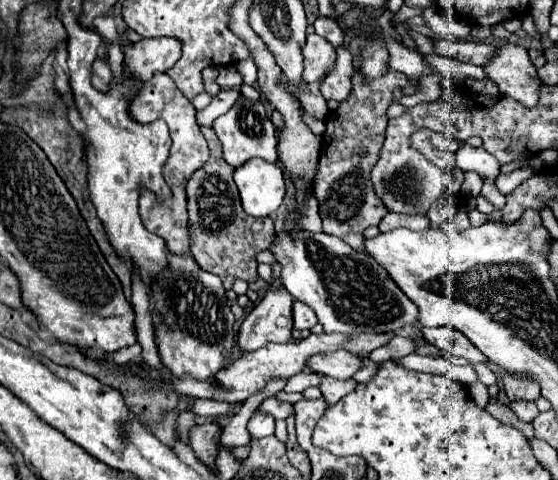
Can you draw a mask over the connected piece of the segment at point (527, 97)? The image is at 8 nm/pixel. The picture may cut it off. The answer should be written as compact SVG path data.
M513 43L497 47L491 63L483 69L503 95L513 97L527 107L537 105L541 81L525 47Z

